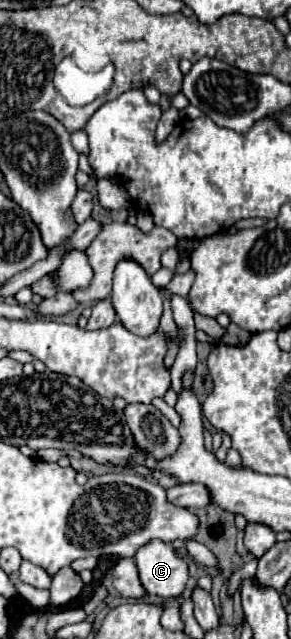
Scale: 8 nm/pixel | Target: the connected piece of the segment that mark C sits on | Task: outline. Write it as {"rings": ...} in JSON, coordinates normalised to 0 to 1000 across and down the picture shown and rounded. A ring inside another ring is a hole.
{"rings":[[[519,845],[464,867],[478,905],[491,920],[526,933],[615,933],[649,905],[643,883],[622,876],[588,851]]]}

